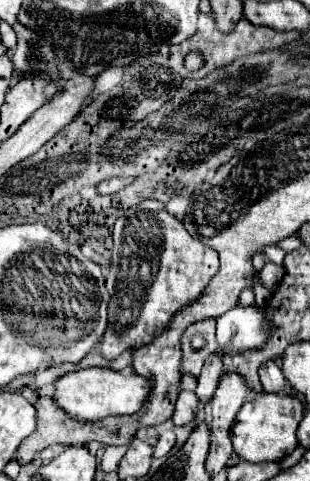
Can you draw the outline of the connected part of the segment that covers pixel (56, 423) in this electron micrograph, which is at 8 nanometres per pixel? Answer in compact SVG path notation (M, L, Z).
M24 386L20 390L20 394L30 400L30 404L36 406L38 414L36 414L36 420L38 420L38 426L36 430L18 446L18 452L16 452L16 460L20 464L28 464L36 452L44 450L46 446L58 442L58 444L72 444L72 446L78 446L78 444L84 444L84 442L90 442L90 440L98 440L100 444L104 444L104 436L108 438L108 442L112 440L112 418L104 418L104 420L98 420L98 422L74 422L68 418L68 414L64 414L64 410L50 398L50 396L44 396L40 394L36 388L30 388L30 386Z

